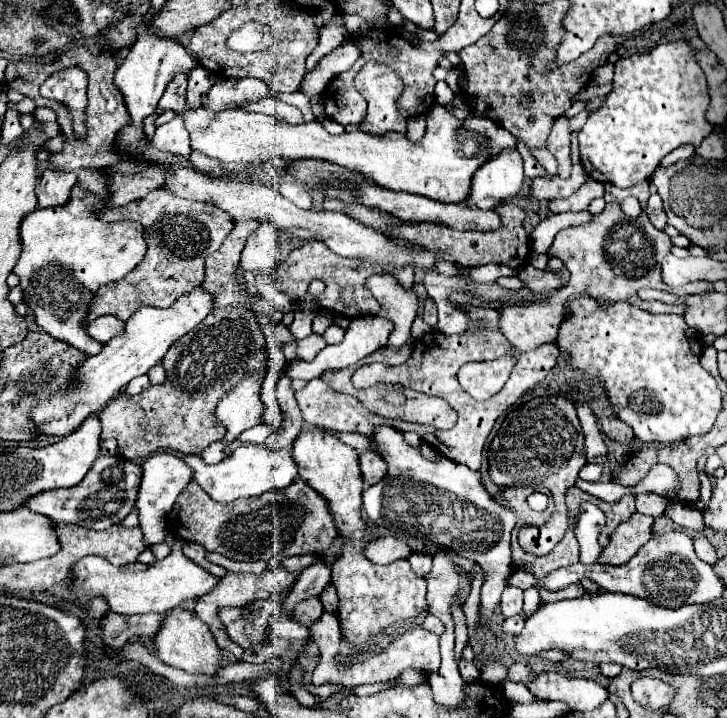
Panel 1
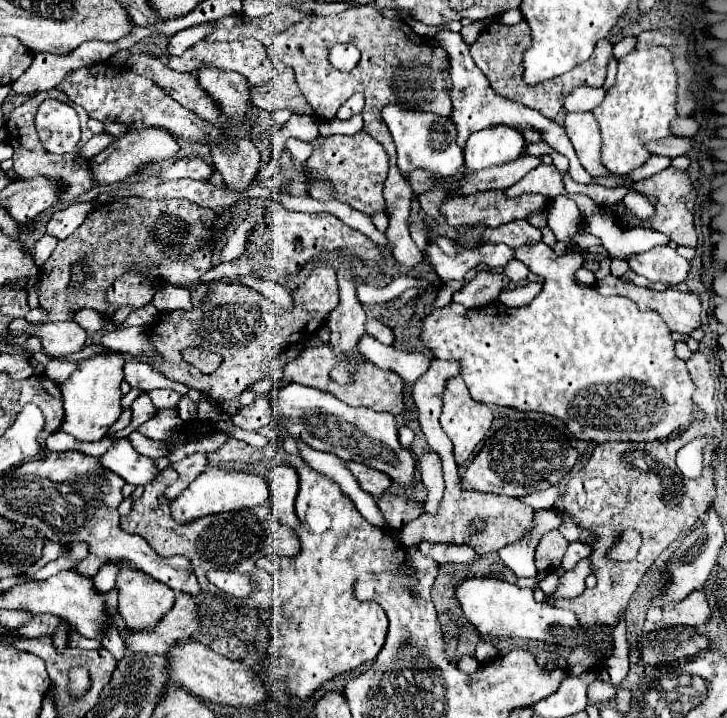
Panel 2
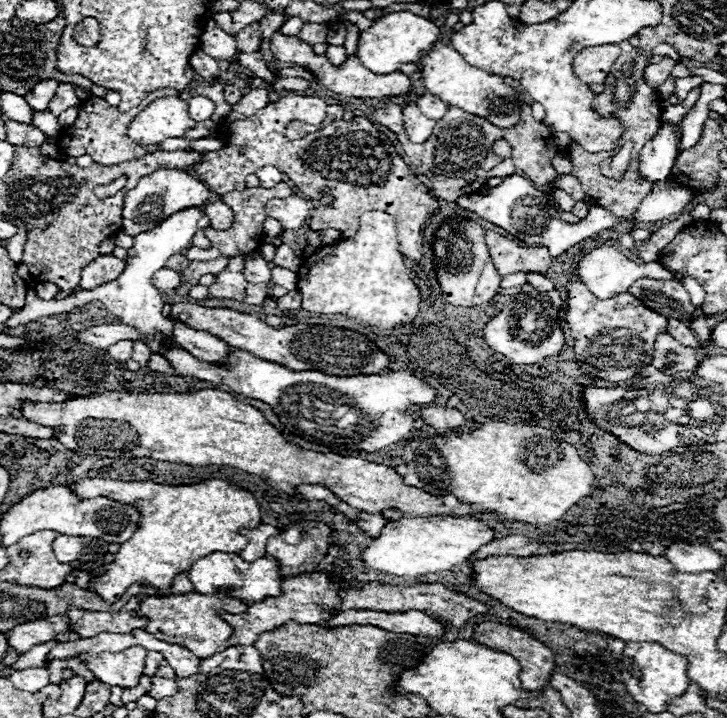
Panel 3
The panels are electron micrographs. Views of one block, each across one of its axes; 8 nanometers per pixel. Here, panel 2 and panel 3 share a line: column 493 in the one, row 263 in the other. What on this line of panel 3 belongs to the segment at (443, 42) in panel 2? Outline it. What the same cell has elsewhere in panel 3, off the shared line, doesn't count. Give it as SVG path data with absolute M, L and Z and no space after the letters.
M100 254L96 260L92 260L88 266L82 268L82 290L92 290L96 286L102 286L106 282L116 280L126 268L126 262L112 256L112 254Z

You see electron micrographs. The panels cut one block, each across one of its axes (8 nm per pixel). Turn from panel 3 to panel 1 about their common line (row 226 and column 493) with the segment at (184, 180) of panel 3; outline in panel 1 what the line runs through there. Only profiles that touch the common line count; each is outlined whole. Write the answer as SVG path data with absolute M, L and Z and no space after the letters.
M180 74L176 76L176 80L172 80L172 84L168 84L156 113L162 114L164 110L170 109L185 120L193 120L194 122L188 122L190 128L194 128L190 136L192 150L202 152L222 164L268 162L274 158L328 160L346 170L358 172L360 176L372 180L382 188L420 194L438 202L460 204L468 194L476 168L480 168L484 160L490 160L490 156L496 156L496 152L500 152L502 148L516 148L516 138L490 118L468 114L466 120L458 120L454 114L450 114L438 104L428 112L428 126L424 138L412 144L406 136L400 136L398 132L386 132L382 136L376 136L362 130L354 130L344 132L340 136L332 136L316 120L292 126L286 122L278 122L266 114L244 112L242 108L228 108L222 112L208 110L206 106L188 108L186 82L188 76Z

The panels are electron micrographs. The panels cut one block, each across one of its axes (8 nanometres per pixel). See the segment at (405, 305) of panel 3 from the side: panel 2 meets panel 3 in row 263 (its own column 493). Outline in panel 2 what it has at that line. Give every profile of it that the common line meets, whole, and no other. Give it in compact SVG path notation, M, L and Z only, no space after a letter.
M538 242L534 246L520 246L516 248L516 258L520 262L524 262L528 268L534 268L536 274L544 276L544 286L542 292L532 300L532 304L522 306L522 308L508 308L500 302L492 302L486 304L482 308L464 308L462 304L448 304L440 310L432 310L430 316L424 318L424 326L422 326L422 338L424 344L430 348L430 352L434 354L434 358L446 358L446 360L460 360L462 364L462 378L470 390L470 396L478 402L484 404L496 404L496 406L508 406L508 408L516 408L516 410L536 410L536 412L546 412L552 414L560 420L566 422L566 426L570 428L570 432L574 434L574 438L578 440L594 440L594 442L612 442L612 440L638 440L638 442L652 442L652 440L664 440L668 438L674 430L684 428L692 422L696 422L698 418L702 418L702 410L698 408L698 404L694 404L692 394L696 390L696 384L690 378L690 372L686 368L686 362L680 360L674 352L674 340L672 340L672 332L670 328L664 324L662 316L656 310L638 310L638 306L624 298L624 296L600 296L596 292L596 288L592 286L580 286L576 282L574 275L583 263L584 258L580 252L570 252L564 256L556 256L552 248L548 248L544 242Z

